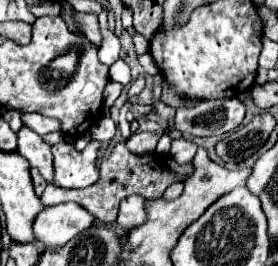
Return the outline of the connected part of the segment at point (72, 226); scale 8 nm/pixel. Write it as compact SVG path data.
M77 203L47 207L35 219L35 237L45 247L63 245L71 237L89 229L97 219Z

